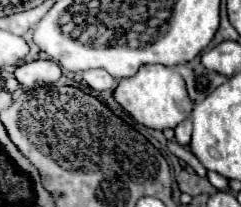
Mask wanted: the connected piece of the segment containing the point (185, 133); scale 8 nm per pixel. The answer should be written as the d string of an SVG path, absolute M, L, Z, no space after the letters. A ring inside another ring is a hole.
M189 118L183 120L183 122L175 128L175 140L177 140L179 144L183 144L183 146L189 144L189 140L191 140L191 120L189 120Z

